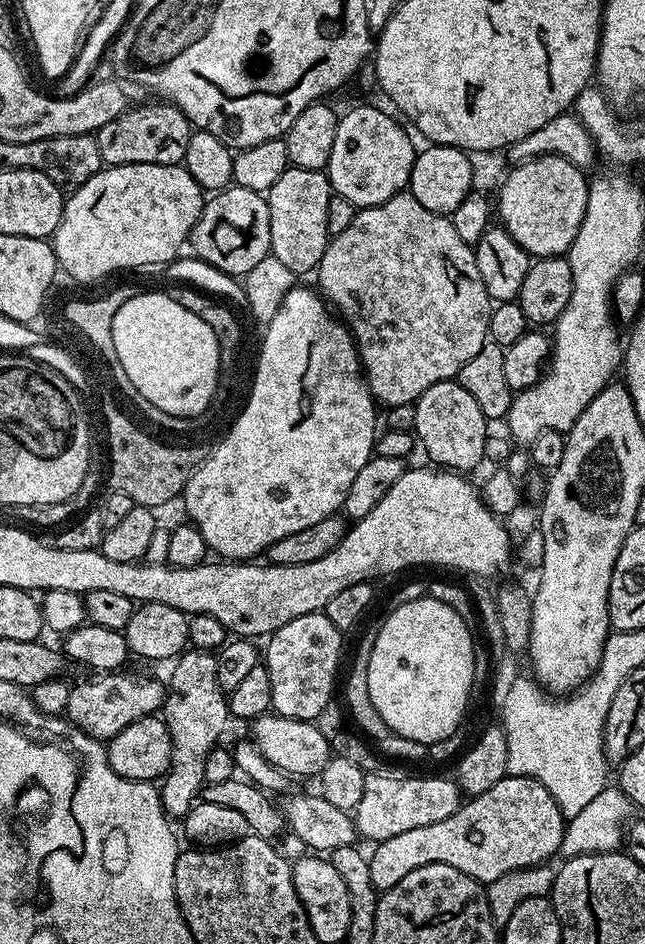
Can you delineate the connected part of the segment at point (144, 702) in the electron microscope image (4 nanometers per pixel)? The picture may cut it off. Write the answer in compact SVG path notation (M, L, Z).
M128 670L97 675L96 680L71 685L72 693L66 713L71 727L79 728L87 736L107 742L118 730L126 730L130 722L138 722L147 716L155 716L164 707L166 688L163 683L148 676L131 676Z

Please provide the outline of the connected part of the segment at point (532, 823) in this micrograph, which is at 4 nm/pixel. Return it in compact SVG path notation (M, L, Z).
M507 775L494 782L486 794L465 799L450 818L379 841L368 856L370 879L381 894L398 886L418 866L445 864L487 886L511 871L551 861L551 856L560 852L565 823L558 802L541 781Z

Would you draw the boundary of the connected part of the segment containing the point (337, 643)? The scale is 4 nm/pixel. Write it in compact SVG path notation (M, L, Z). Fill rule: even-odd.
M327 611L315 612L314 614L302 614L302 618L294 618L294 622L286 622L286 626L282 626L278 631L273 632L271 636L267 637L265 647L262 652L262 663L267 668L270 674L270 698L272 699L272 712L277 716L285 716L286 718L294 718L295 720L306 720L309 722L315 722L318 718L318 714L322 714L327 704L333 703L334 696L332 691L337 691L338 688L338 676L336 680L336 671L340 668L340 655L344 652L344 640L345 637L338 630L338 626L334 626L334 622L330 622Z

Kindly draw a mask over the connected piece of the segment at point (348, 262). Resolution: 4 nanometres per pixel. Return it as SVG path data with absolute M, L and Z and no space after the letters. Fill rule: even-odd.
M402 191L386 202L359 209L354 222L350 222L350 226L346 226L342 234L329 239L320 264L314 270L315 276L320 295L331 305L335 315L348 325L352 338L356 341L356 347L360 349L364 379L368 381L368 389L371 390L372 398L377 405L393 408L403 404L415 404L422 394L426 394L426 390L430 390L430 386L434 386L434 382L455 378L458 370L462 370L462 366L466 366L466 362L470 362L470 358L474 358L474 354L478 354L478 350L482 350L482 346L488 340L490 301L486 286L482 282L482 274L478 274L473 245L462 242L449 217L439 216L434 210L426 210L426 206L422 206L422 202L418 202L418 198L414 198L411 191Z

